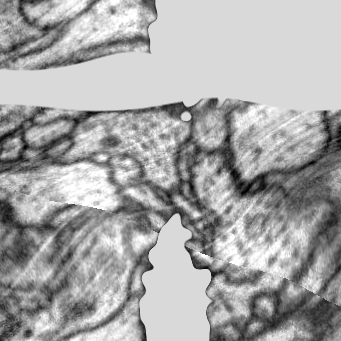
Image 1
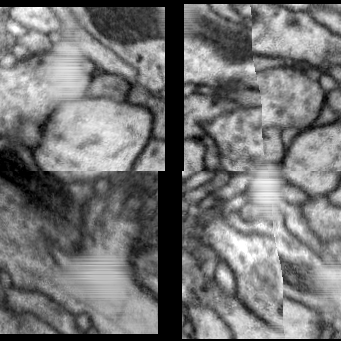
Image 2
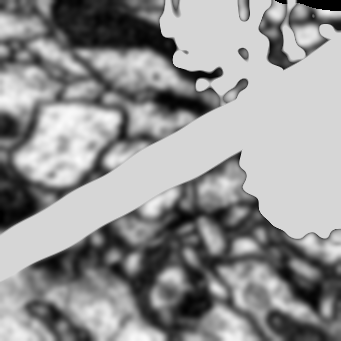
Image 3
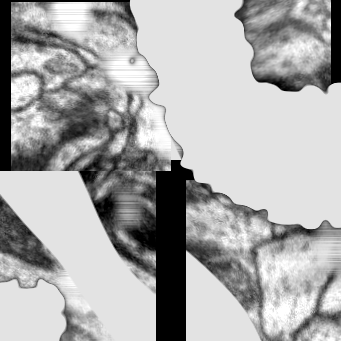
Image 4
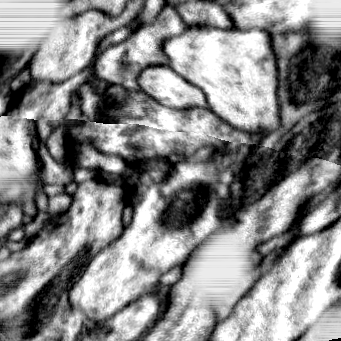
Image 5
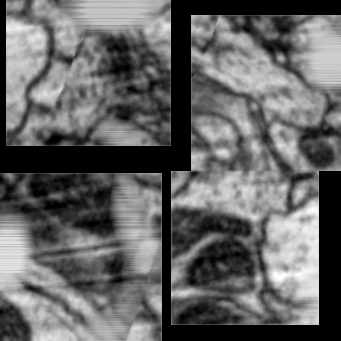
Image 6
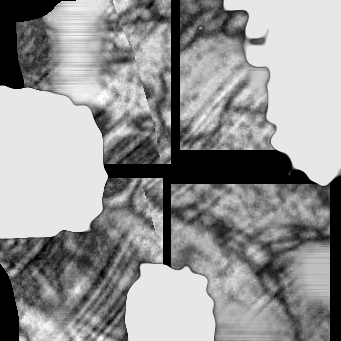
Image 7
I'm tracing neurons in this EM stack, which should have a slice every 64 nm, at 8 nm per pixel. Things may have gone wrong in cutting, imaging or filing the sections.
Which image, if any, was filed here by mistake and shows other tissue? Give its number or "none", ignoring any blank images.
none

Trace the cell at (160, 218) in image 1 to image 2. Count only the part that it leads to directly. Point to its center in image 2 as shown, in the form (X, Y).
(252, 210)

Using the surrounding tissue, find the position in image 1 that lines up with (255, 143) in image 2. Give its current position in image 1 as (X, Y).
(136, 143)

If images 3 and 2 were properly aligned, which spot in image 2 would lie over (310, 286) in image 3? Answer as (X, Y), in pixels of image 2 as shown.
(308, 217)

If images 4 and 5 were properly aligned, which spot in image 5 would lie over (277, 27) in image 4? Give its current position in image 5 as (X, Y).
(57, 218)

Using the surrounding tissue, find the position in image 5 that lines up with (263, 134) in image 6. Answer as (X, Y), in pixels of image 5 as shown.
(161, 309)

